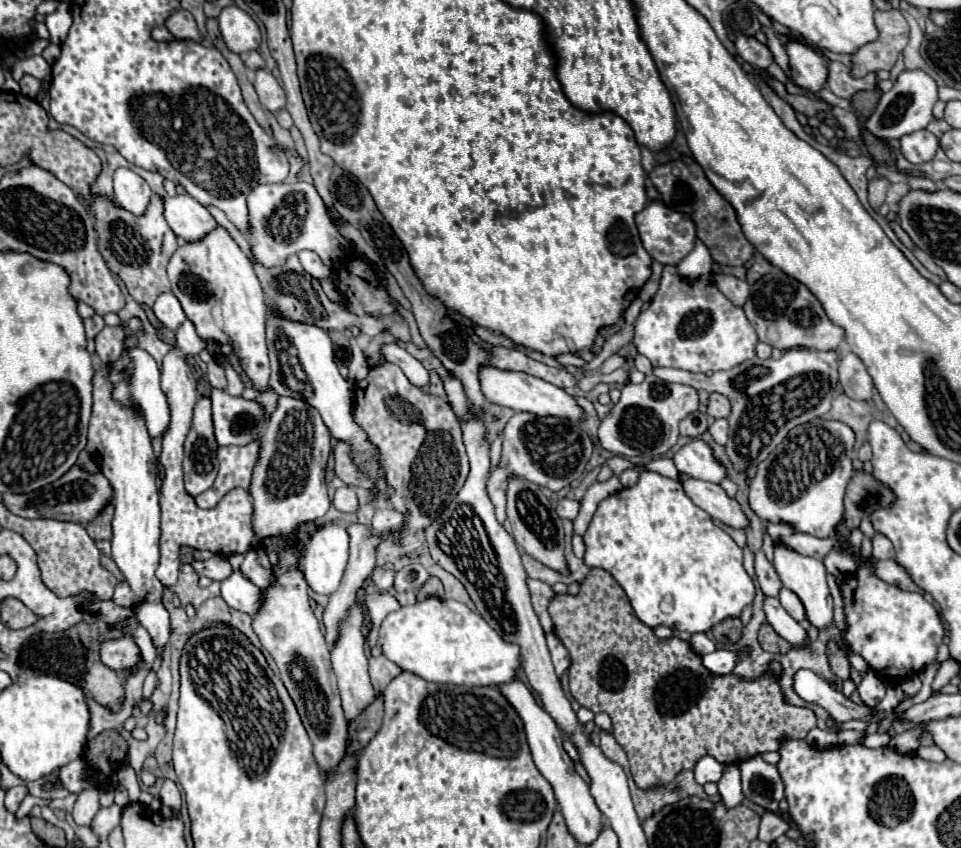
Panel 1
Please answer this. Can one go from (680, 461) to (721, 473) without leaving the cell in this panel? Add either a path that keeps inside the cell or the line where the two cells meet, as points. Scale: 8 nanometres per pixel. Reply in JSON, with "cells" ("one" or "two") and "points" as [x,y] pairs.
{"cells":"one","points":[[686,453]]}

